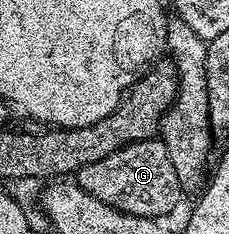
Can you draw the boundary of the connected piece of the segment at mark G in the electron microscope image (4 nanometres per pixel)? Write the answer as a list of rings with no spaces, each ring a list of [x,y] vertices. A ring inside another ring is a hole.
[[[157,137],[133,142],[112,152],[112,156],[104,156],[104,160],[96,160],[96,164],[88,164],[78,171],[76,181],[88,196],[104,200],[104,204],[122,214],[145,218],[166,216],[162,214],[168,213],[184,194],[180,180],[176,180],[176,168],[172,168],[172,160],[168,160],[168,148]]]

